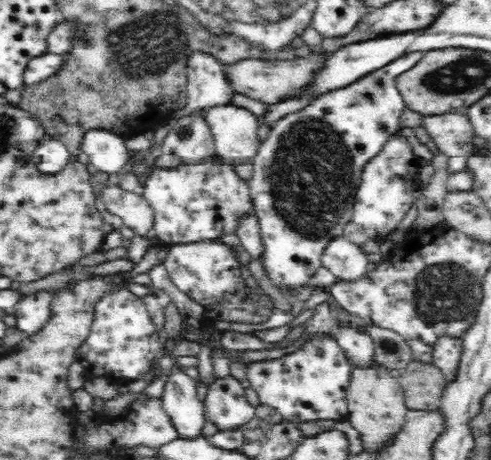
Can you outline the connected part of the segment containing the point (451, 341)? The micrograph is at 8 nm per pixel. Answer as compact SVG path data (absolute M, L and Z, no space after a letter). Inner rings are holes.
M440 335L433 346L431 363L440 368L446 382L452 381L456 376L460 357L463 352L462 337Z

